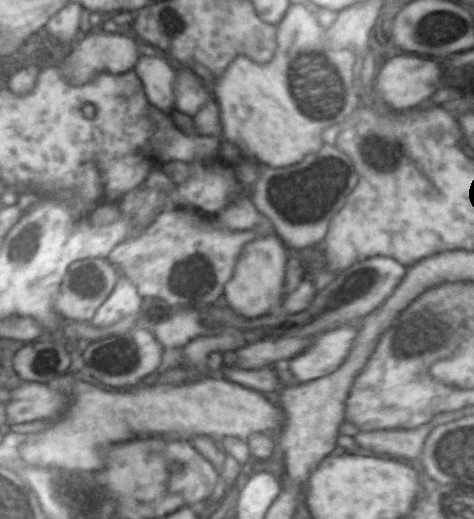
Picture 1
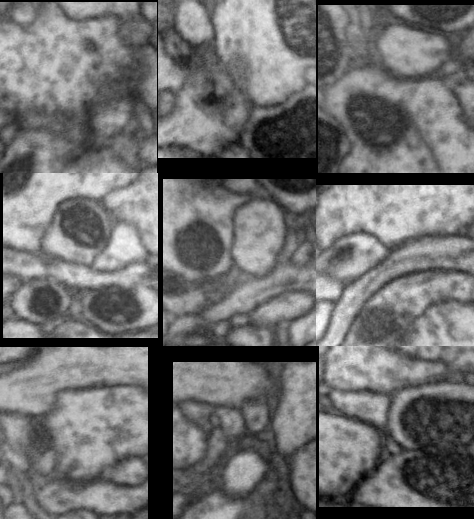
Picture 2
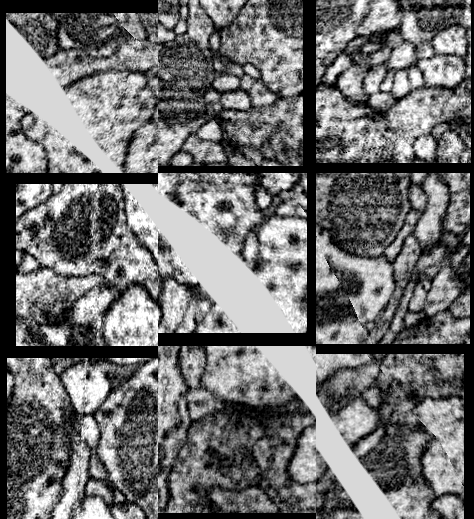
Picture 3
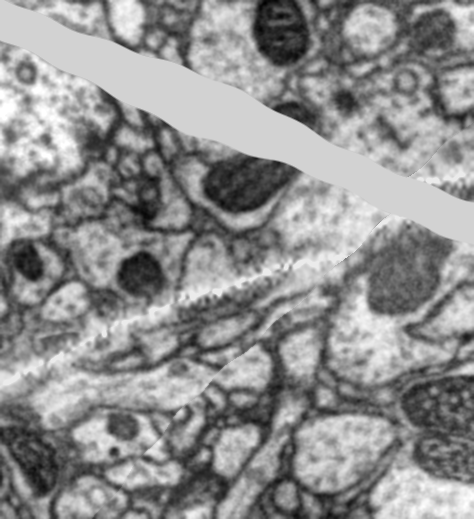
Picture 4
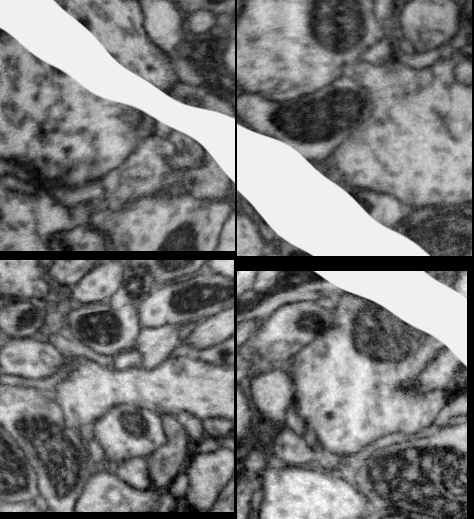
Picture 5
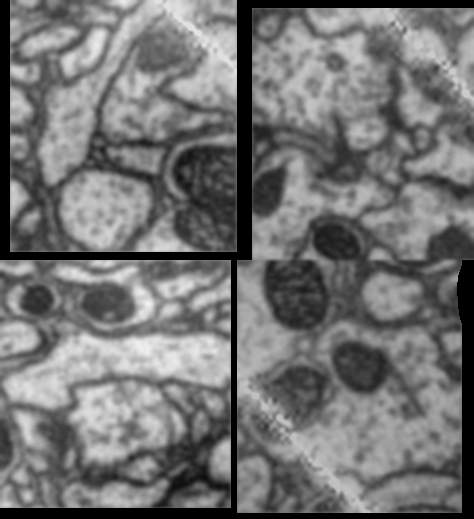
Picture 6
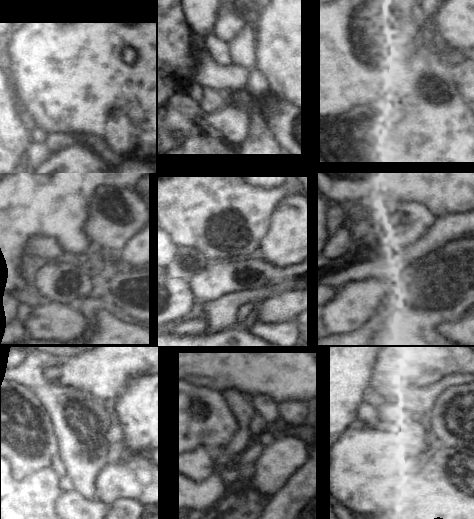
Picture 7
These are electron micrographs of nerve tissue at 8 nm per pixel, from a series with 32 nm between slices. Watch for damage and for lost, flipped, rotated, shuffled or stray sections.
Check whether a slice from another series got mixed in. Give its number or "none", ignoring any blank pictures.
3

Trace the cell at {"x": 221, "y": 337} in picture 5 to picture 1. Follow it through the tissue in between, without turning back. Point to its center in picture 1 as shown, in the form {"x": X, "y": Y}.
{"x": 271, "y": 350}

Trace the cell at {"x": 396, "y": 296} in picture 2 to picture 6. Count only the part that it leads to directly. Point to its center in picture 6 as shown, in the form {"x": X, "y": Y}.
{"x": 135, "y": 111}

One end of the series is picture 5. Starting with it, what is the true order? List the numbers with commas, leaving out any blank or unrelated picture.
5, 4, 7, 1, 6, 2

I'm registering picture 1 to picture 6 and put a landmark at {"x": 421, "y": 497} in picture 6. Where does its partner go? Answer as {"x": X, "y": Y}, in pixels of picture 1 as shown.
{"x": 462, "y": 274}

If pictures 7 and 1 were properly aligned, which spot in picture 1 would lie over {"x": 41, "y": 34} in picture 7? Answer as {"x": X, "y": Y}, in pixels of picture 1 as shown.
{"x": 0, "y": 105}

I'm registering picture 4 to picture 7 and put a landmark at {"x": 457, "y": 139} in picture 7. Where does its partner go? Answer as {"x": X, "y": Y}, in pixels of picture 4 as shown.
{"x": 371, "y": 149}

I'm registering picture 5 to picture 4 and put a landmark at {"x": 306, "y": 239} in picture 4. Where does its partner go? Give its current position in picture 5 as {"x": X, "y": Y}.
{"x": 366, "y": 183}

